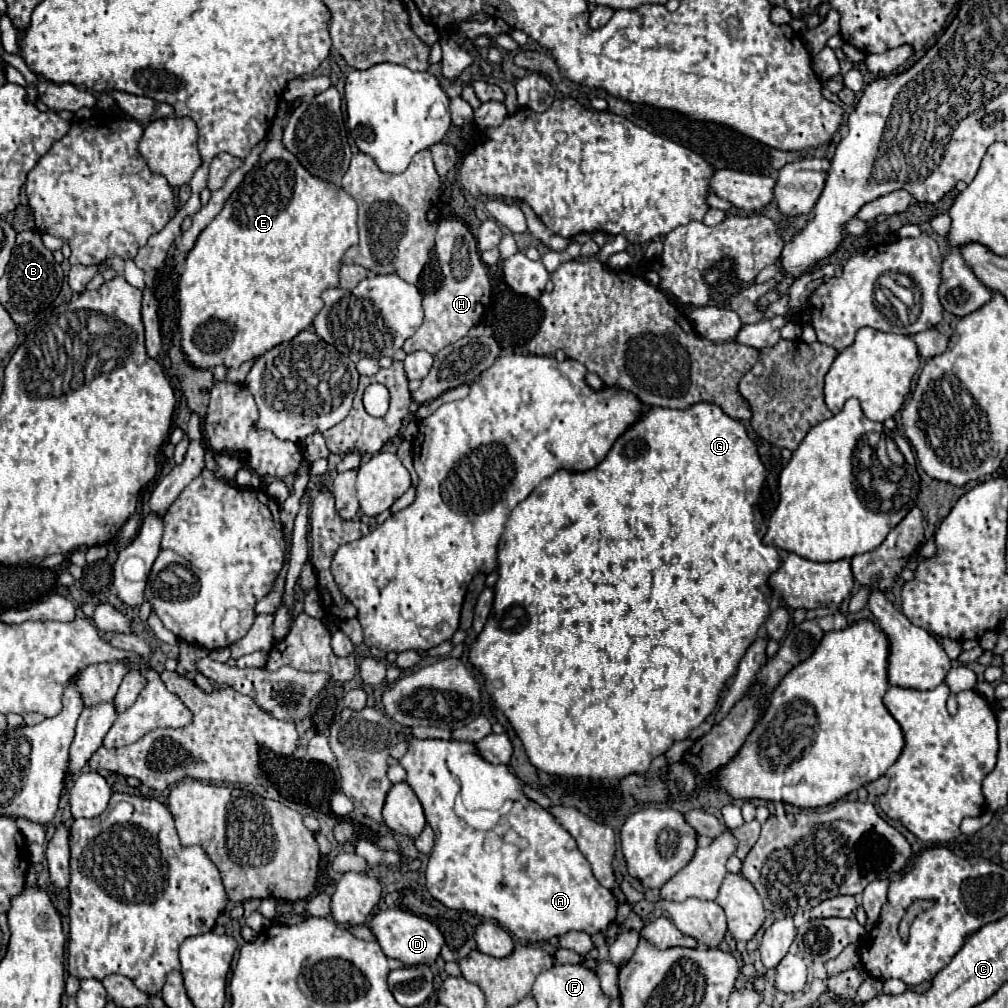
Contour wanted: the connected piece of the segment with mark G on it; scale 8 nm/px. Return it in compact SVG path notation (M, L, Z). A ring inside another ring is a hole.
M698 403L690 409L664 409L664 407L652 407L648 409L634 427L630 427L624 435L618 437L618 441L614 443L614 447L610 449L610 453L606 455L606 459L602 463L598 463L594 469L584 471L584 473L570 473L570 471L558 471L556 475L544 479L528 499L524 499L522 503L516 505L516 509L510 515L508 521L508 529L504 529L502 539L498 543L498 581L494 585L494 607L492 607L492 615L488 617L484 629L478 633L478 637L472 641L470 649L468 649L468 663L472 667L476 667L482 675L484 675L484 687L486 691L492 695L492 699L496 701L498 709L508 717L510 725L514 727L514 731L518 733L520 741L524 743L524 749L532 761L534 767L546 771L548 775L560 775L560 777L586 777L586 779L608 779L608 781L618 781L630 773L646 773L650 769L650 763L654 757L666 753L672 743L682 741L690 735L690 731L694 727L698 727L716 707L720 691L724 687L724 683L736 673L740 659L744 657L746 649L750 647L750 643L758 637L760 627L764 625L764 621L770 615L770 599L772 599L772 589L768 585L768 577L780 567L780 555L776 551L776 547L772 545L764 545L762 537L766 533L766 525L764 525L764 517L758 511L758 497L760 497L760 489L762 483L766 479L766 469L758 457L756 445L754 441L748 437L746 427L728 417L718 405L714 403Z

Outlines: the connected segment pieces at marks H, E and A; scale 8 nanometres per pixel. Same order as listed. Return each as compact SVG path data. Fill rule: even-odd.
M446 219L440 223L436 231L434 249L436 249L436 257L442 267L444 283L434 295L424 297L422 305L424 305L426 319L420 325L420 329L404 343L406 353L424 349L436 355L446 345L452 345L458 339L466 337L468 329L480 321L484 307L490 303L490 277L480 261L480 253L478 253L474 235L460 219Z
M285 100L280 102L268 147L186 255L178 285L178 323L180 351L194 369L214 369L216 365L238 369L242 363L264 355L282 341L294 339L302 329L308 329L324 307L322 291L338 287L342 255L358 243L356 201L342 187L312 177L282 147L283 119L289 107Z
M412 739L408 753L400 759L400 765L408 773L406 783L412 787L412 791L420 799L424 813L426 813L426 821L434 829L434 849L430 853L430 861L426 867L426 887L430 895L450 909L472 911L482 917L496 919L510 933L514 933L520 941L540 943L540 941L548 941L550 937L560 937L568 931L584 931L588 935L604 931L616 919L618 901L610 889L602 887L594 879L592 869L586 857L580 853L574 837L544 807L528 799L524 793L522 793L522 799L514 803L508 817L504 817L504 821L501 817L493 828L478 830L470 827L462 817L456 815L454 799L456 801L460 795L456 793L454 781L448 781L450 775L446 773L444 765L438 763L442 759L440 755L446 755L446 745L466 745L466 743L438 741L438 739L424 739L424 741ZM487 837L492 839L500 837L501 847L484 849L484 841Z

